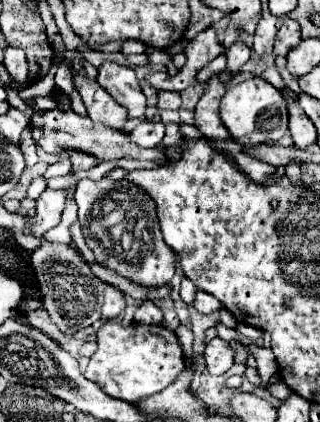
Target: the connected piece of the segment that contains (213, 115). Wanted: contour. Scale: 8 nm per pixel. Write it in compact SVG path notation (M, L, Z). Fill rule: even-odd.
M213 74L207 80L207 88L195 108L195 126L211 140L229 140L227 128L219 118L219 100L225 94L225 84L219 80L219 74Z

